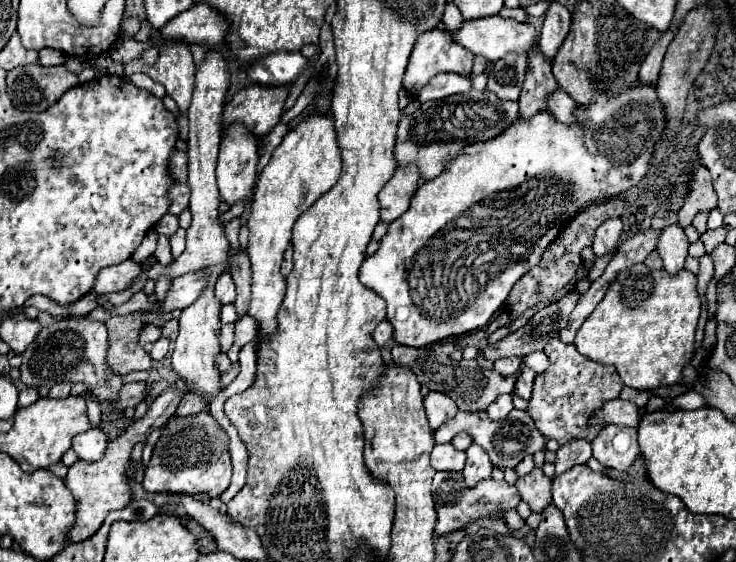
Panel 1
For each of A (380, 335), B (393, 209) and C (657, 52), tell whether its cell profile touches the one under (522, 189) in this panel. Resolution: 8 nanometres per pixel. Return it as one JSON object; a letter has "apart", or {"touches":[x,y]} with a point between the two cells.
{"A":{"touches":[391,327]},"B":{"touches":[409,204]},"C":{"touches":[646,82]}}

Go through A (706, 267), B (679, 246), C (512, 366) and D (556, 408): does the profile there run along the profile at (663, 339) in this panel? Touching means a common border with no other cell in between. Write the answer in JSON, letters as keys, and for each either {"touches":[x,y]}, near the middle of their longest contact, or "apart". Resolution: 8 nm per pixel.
{"A":{"touches":[696,289]},"B":{"touches":[670,272]},"C":"apart","D":{"touches":[599,361]}}

